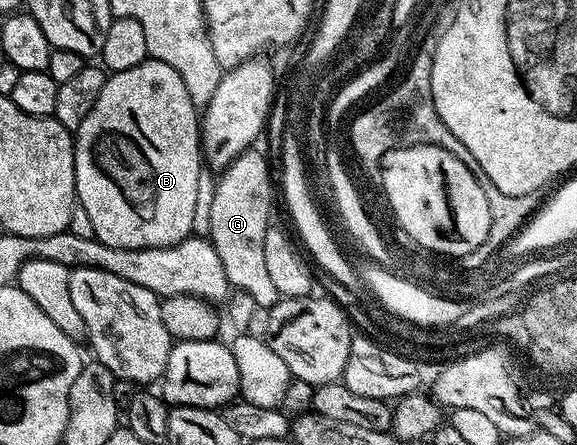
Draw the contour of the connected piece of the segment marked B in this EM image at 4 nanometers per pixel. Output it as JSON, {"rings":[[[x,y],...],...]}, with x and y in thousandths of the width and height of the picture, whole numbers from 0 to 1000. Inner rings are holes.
{"rings":[[[253,130],[232,155],[211,155],[192,162],[177,191],[177,209],[170,209],[170,227],[163,227],[163,245],[149,254],[149,272],[128,299],[132,351],[132,443],[135,463],[149,470],[149,488],[156,488],[159,526],[184,551],[205,560],[253,560],[255,555],[293,555],[333,528],[336,506],[336,461],[343,452],[343,407],[350,391],[348,265],[336,227],[329,227],[329,209],[322,209],[322,189],[315,173],[288,137]]]}

